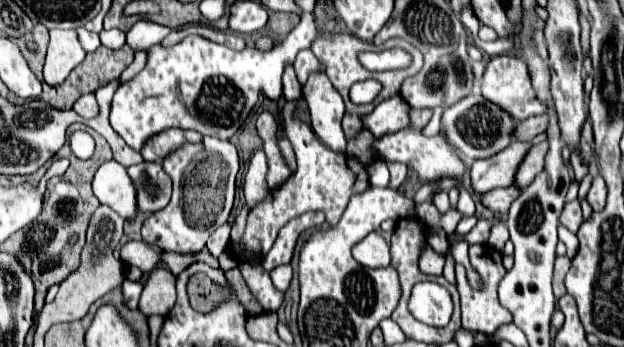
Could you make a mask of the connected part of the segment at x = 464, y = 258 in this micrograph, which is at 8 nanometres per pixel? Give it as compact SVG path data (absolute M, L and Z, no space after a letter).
M449 237L449 253L453 255L453 259L457 263L463 263L467 267L467 271L473 275L473 267L469 263L469 243L467 241L457 241L457 239L451 239Z

